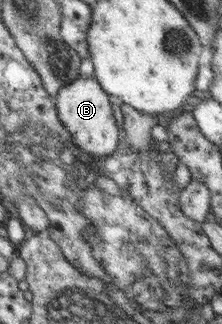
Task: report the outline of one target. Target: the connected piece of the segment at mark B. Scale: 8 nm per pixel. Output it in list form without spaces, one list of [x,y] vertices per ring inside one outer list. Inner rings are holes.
[[[80,75],[73,83],[63,86],[56,97],[59,118],[71,132],[72,142],[92,156],[111,156],[123,143],[123,131],[117,125],[111,107],[113,100],[94,75]]]

